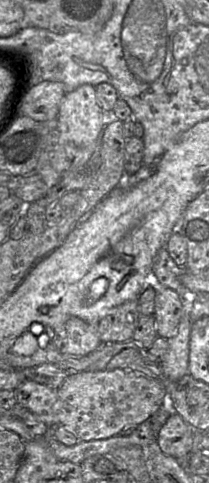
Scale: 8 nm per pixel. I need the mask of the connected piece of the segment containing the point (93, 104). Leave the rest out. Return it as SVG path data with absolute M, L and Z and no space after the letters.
M83 84L66 93L59 106L57 122L64 142L86 147L97 141L104 125L103 111L97 103L95 87Z

